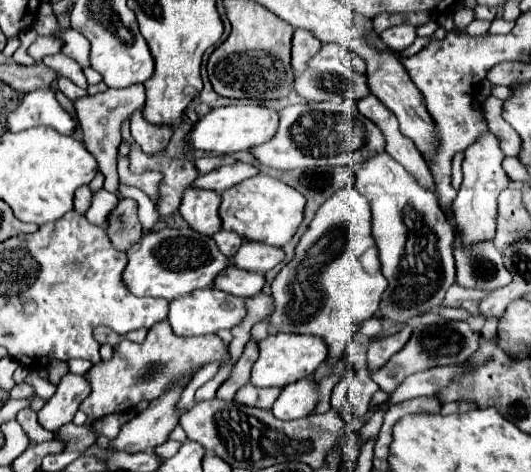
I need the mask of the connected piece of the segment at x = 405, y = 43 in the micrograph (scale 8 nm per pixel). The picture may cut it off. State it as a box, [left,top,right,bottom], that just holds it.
[381,25,415,53]

